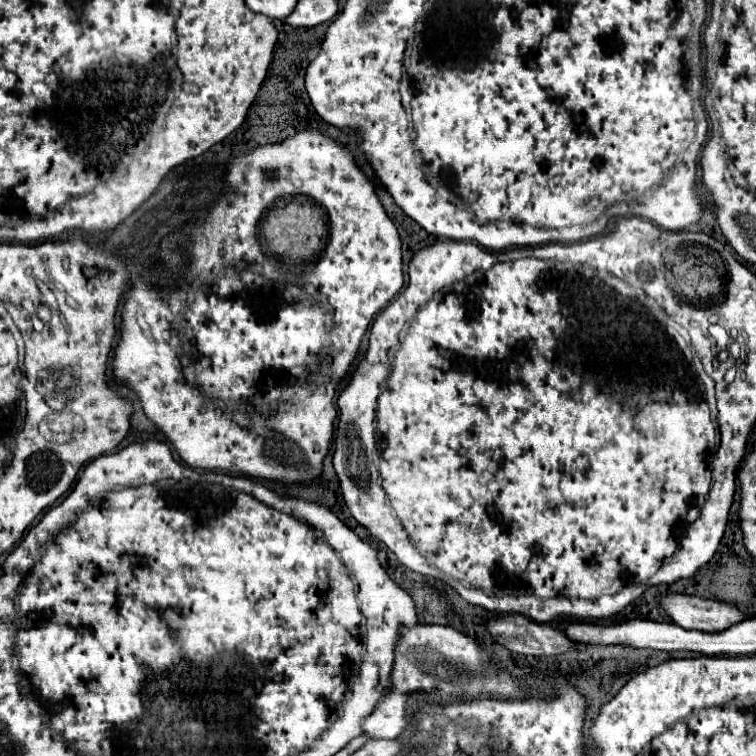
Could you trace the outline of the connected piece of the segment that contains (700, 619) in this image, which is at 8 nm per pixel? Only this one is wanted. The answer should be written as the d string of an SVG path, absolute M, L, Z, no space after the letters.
M686 594L660 596L658 604L672 618L672 622L676 626L682 626L684 630L722 632L730 624L750 618L732 604L718 600L702 600L698 596L686 596Z

